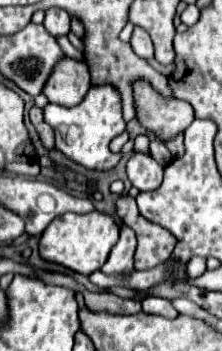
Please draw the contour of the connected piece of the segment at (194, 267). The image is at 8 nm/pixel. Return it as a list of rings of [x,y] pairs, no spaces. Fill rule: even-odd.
[[[190,258],[190,262],[186,264],[186,274],[190,278],[196,278],[204,272],[206,272],[206,260],[204,258]]]

